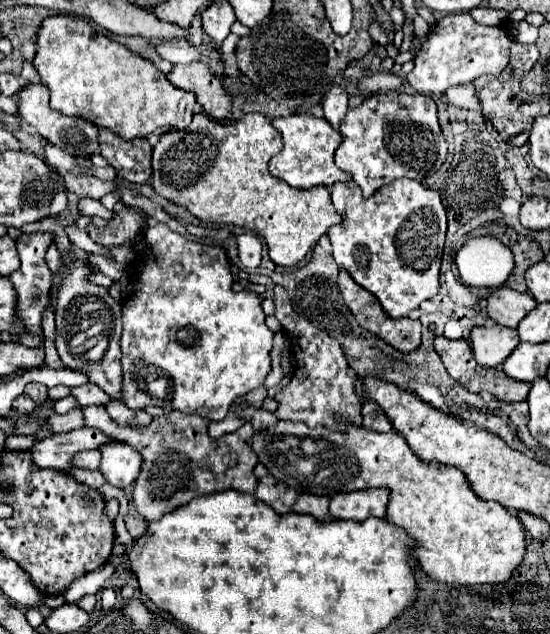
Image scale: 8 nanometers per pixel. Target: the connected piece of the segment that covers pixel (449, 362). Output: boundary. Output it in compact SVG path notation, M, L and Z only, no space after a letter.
M436 337L436 339L434 339L434 349L436 349L436 353L440 355L440 359L442 359L446 371L448 371L460 385L464 385L468 391L476 391L476 393L488 391L488 393L492 393L496 399L502 399L502 401L524 401L524 399L528 397L530 383L526 383L526 381L516 381L516 379L508 377L502 369L478 365L476 359L474 359L472 349L468 347L468 343L466 343L464 339L450 341L450 339L446 339L446 337Z

